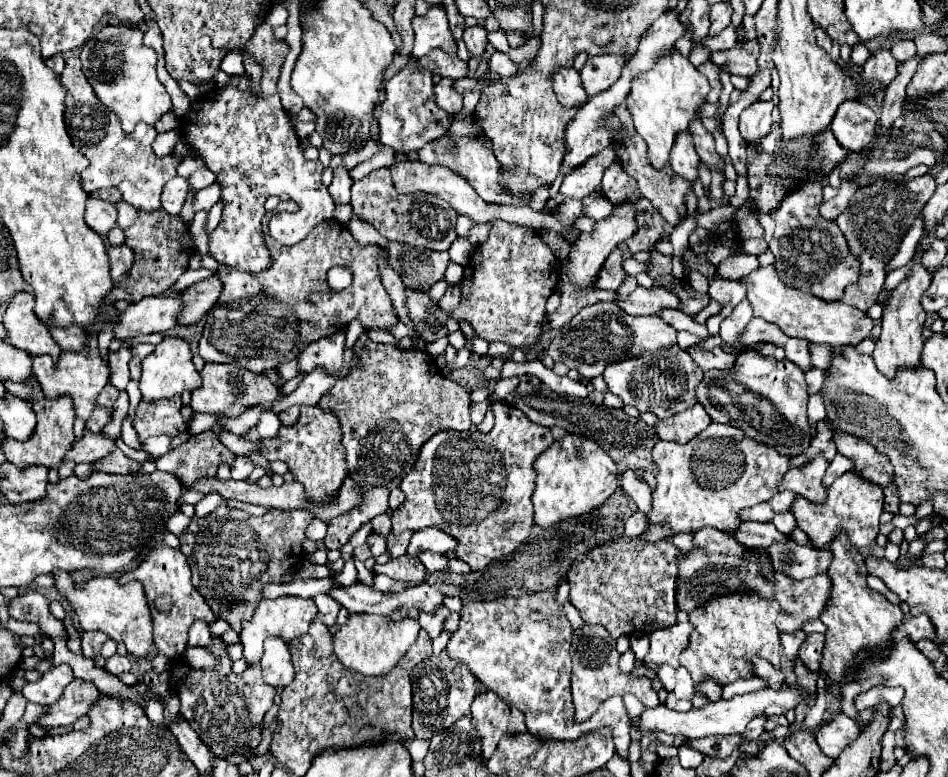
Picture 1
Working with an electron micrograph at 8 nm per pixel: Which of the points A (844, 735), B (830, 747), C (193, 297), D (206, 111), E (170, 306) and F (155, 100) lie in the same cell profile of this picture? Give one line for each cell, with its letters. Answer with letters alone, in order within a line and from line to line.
A B
C
D
E
F

